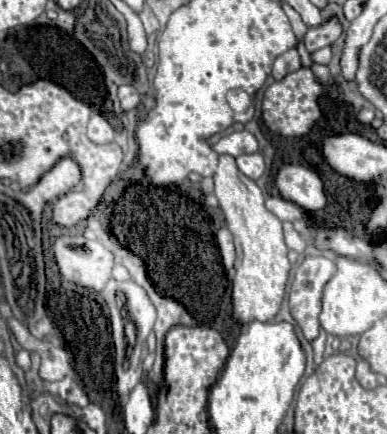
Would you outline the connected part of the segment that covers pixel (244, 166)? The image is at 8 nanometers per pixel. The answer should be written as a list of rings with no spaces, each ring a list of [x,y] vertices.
[[[259,152],[255,154],[241,154],[237,158],[237,168],[251,180],[257,180],[265,172],[265,162]]]

